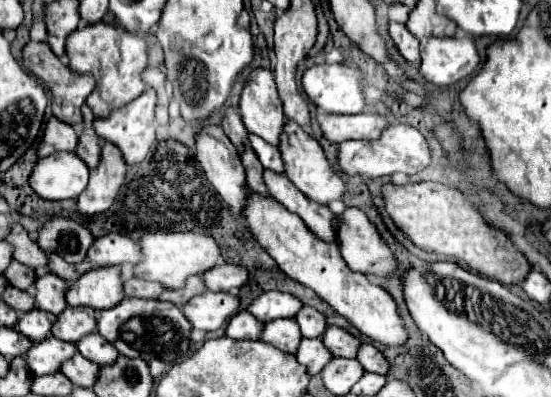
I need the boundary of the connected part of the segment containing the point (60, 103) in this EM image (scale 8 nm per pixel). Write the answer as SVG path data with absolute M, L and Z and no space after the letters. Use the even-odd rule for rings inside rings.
M36 41L26 43L26 47L22 49L22 57L24 57L26 69L32 75L36 75L50 89L54 117L64 121L64 123L68 123L68 125L72 125L72 127L78 127L82 123L80 107L86 101L86 97L92 93L92 89L96 87L94 79L90 75L76 75L76 73L72 73L66 65L60 63L60 59L50 51L50 47L46 43L36 43Z

